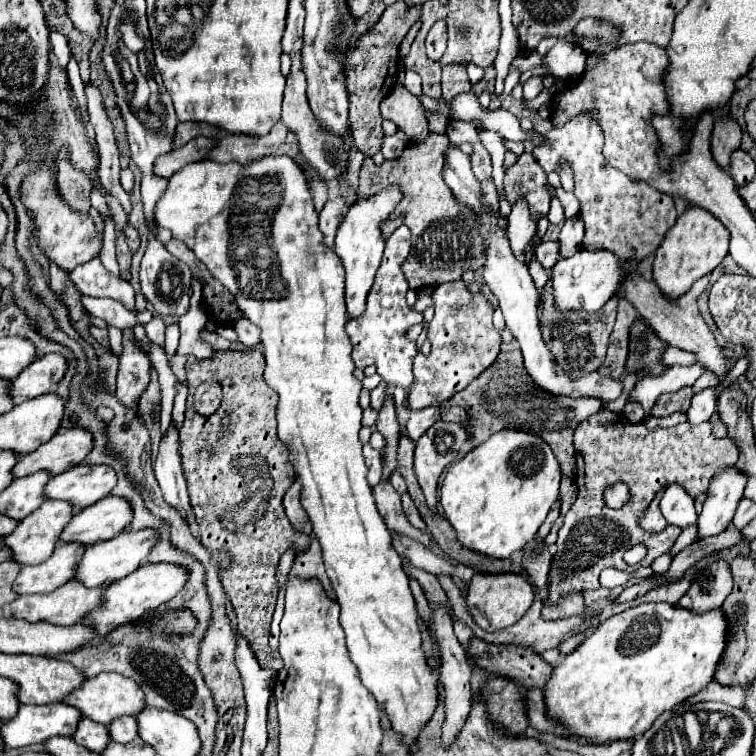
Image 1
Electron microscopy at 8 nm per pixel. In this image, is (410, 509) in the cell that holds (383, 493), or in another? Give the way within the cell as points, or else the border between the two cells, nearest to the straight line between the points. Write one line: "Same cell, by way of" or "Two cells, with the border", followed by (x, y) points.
Two cells, with the border (401, 496), (401, 504), (405, 516), (408, 518), (409, 524), (412, 525), (413, 528), (416, 528), (421, 532), (427, 532)

